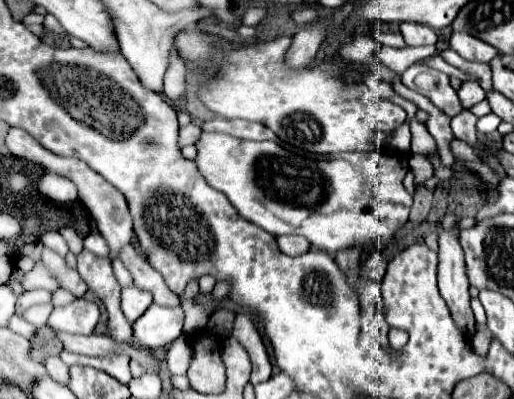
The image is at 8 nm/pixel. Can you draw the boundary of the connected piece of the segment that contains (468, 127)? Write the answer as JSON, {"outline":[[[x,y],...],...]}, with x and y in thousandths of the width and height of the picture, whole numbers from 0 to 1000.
{"outline":[[[899,276],[895,286],[887,286],[879,296],[879,331],[887,346],[899,346],[907,356],[914,356],[918,366],[926,366],[926,291],[914,276]]]}

